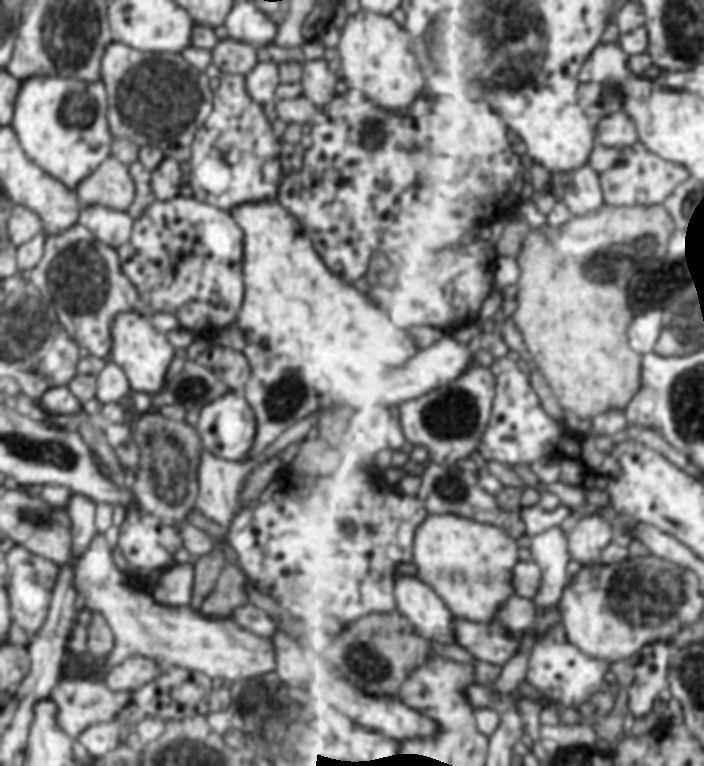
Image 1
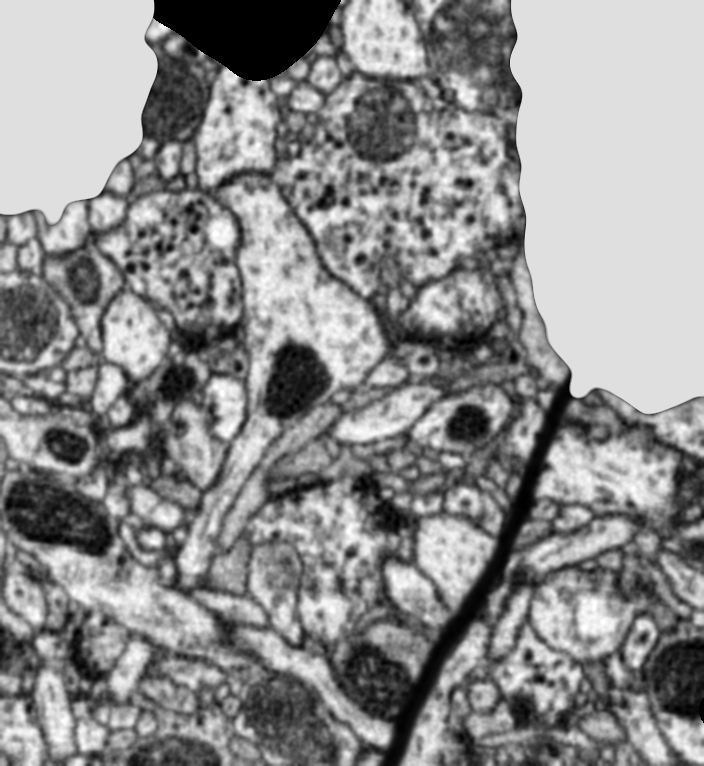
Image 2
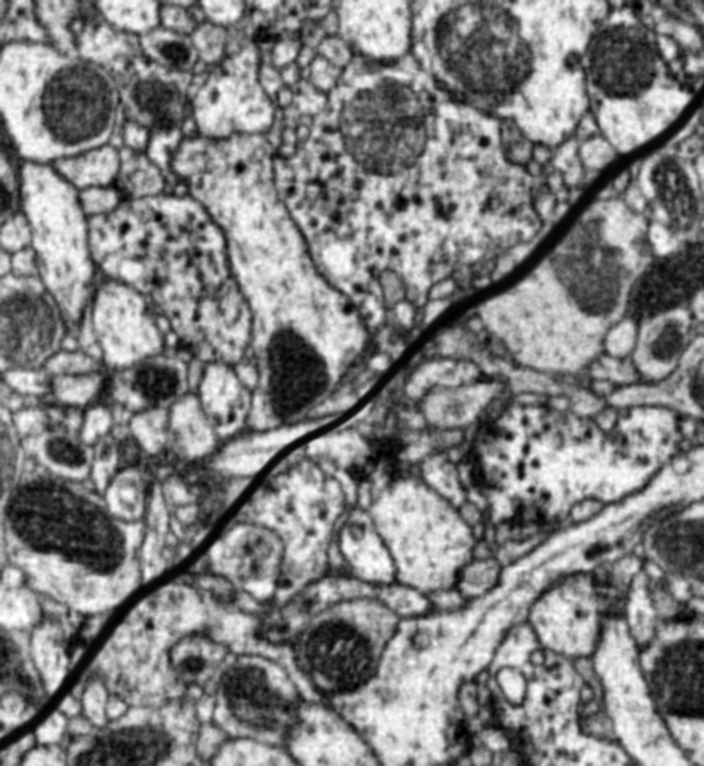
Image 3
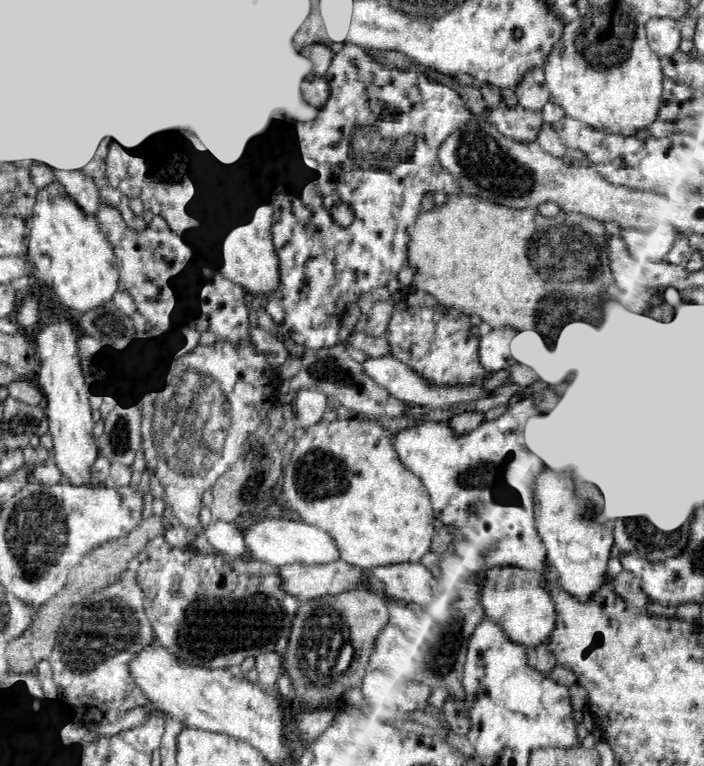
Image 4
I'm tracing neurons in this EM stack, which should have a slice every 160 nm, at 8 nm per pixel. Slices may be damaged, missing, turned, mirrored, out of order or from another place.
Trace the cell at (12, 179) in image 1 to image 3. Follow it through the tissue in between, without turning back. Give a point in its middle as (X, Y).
(59, 225)

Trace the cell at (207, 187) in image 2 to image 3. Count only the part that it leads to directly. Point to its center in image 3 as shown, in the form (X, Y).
(233, 102)

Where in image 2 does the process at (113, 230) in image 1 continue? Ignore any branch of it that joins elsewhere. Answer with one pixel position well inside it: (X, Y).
(107, 211)

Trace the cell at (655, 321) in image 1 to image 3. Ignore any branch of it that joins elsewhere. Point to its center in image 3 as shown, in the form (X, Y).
(622, 341)

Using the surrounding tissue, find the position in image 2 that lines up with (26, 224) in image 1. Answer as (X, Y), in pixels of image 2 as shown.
(32, 218)

